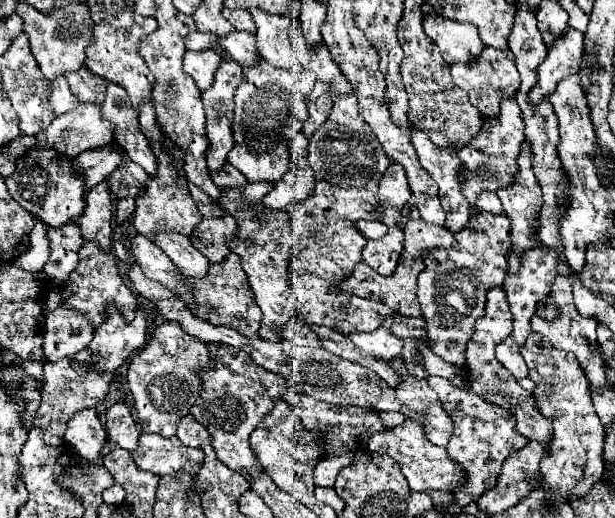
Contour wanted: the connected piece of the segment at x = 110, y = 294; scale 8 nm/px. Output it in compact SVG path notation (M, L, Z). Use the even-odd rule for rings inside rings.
M85 243L79 249L79 265L71 271L67 283L61 287L59 295L61 295L61 305L77 309L93 327L103 325L103 321L107 319L109 305L115 305L127 323L131 323L135 319L137 301L135 301L135 295L131 293L131 289L119 277L119 271L115 265L115 255L103 253L103 249L95 247L95 243Z

